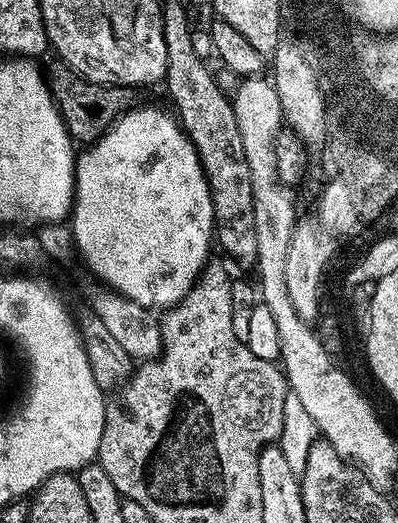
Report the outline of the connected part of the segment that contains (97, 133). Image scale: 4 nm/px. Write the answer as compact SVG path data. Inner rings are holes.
M60 60L47 68L48 88L66 123L67 132L78 143L92 144L108 131L117 117L130 111L138 103L136 87L125 84L101 84L87 80L78 72L73 72ZM81 141L81 142L80 142Z

